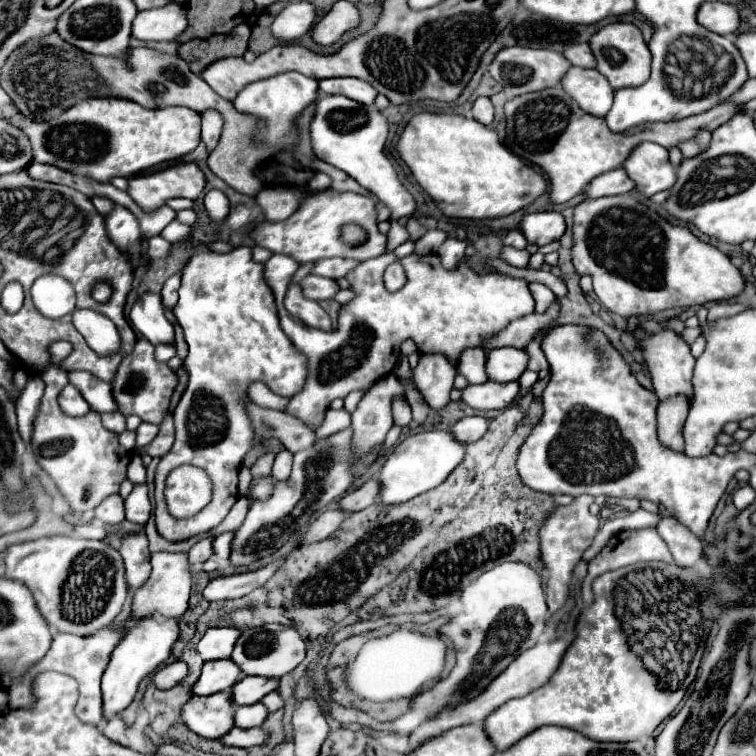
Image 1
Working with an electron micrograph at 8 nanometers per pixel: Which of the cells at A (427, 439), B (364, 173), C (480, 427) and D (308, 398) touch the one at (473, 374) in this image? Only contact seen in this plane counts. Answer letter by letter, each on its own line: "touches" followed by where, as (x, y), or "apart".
A: apart
B: apart
C: apart
D: touches (464, 349)

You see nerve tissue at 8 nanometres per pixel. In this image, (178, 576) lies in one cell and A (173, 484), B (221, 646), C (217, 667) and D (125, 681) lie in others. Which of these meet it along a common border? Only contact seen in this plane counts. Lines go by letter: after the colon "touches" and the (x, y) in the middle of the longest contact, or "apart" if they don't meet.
A: apart
B: apart
C: apart
D: touches (142, 617)

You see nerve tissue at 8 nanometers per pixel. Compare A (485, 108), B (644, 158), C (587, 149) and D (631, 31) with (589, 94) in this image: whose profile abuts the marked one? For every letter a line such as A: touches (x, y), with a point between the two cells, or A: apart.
A: apart
B: apart
C: touches (578, 105)
D: touches (605, 77)

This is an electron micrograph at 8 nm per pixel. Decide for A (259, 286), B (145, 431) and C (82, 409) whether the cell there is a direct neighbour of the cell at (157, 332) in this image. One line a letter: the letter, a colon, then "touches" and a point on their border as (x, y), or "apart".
A: touches (174, 316)
B: apart
C: apart

